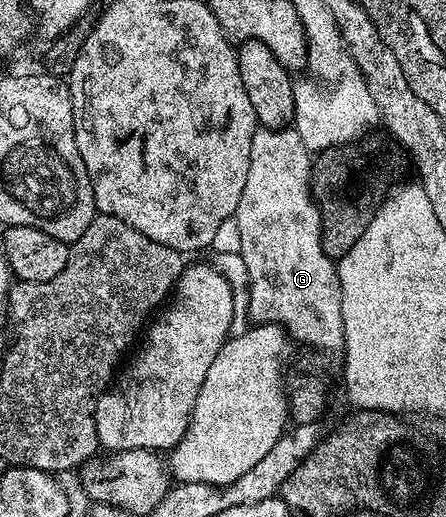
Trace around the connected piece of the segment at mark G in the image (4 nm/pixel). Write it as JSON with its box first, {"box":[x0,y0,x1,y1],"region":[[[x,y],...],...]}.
{"box":[233,126,344,353],"region":[[[259,126],[254,131],[252,138],[252,158],[248,166],[248,182],[244,182],[244,194],[240,194],[240,206],[234,212],[233,227],[238,227],[238,240],[242,243],[240,253],[243,256],[244,265],[248,268],[250,279],[250,297],[246,312],[249,319],[255,325],[280,324],[286,329],[291,341],[307,344],[310,348],[319,348],[322,352],[341,353],[344,348],[344,318],[342,317],[342,295],[340,294],[340,278],[338,277],[338,265],[324,254],[322,245],[322,215],[318,213],[318,205],[315,204],[313,196],[310,195],[310,161],[312,154],[304,146],[304,138],[293,126],[289,128],[264,128]]]}

